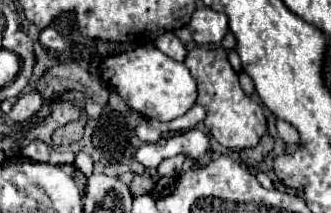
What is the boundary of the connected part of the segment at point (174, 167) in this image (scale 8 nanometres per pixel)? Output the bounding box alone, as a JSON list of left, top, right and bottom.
[157,154,185,177]

